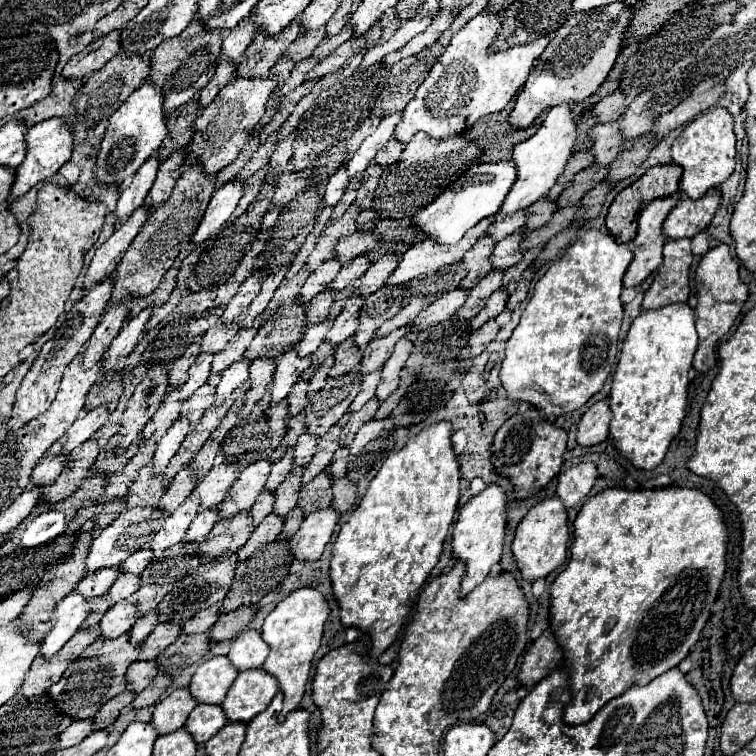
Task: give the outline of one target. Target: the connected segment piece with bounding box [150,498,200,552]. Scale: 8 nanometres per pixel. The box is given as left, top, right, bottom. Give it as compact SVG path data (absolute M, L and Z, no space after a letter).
M188 498L182 506L178 506L168 518L166 518L166 526L154 536L154 542L152 542L152 550L158 552L158 550L166 550L178 542L184 540L184 534L186 530L190 528L192 520L196 518L198 514L198 508L200 508L200 500L194 500L194 498Z

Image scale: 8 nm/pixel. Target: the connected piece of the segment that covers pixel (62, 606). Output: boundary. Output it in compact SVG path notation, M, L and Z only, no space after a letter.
M78 592L68 594L62 602L58 602L56 610L50 616L50 622L54 622L54 626L42 640L40 656L54 656L78 632L78 628L90 616L90 612L92 610L88 598L84 598Z

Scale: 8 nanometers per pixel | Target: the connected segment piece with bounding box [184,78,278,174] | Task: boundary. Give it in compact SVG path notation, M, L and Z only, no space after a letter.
M236 78L232 80L212 104L204 108L204 112L196 118L196 136L186 146L186 168L192 164L202 164L206 174L216 174L224 166L228 166L240 154L242 146L246 144L248 136L260 122L262 114L266 112L266 102L270 94L276 90L276 78Z

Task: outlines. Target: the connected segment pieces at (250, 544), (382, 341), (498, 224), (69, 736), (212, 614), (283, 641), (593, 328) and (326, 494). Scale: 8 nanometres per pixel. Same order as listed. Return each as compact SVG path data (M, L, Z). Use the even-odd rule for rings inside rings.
M270 514L262 520L262 524L256 526L256 532L252 532L250 540L244 544L244 548L238 550L238 558L240 560L246 560L250 558L258 548L274 542L278 538L278 534L282 532L282 526L284 526L284 518L282 516L276 516L276 514Z
M406 324L406 326L394 330L394 332L386 334L386 336L382 336L382 338L374 338L372 344L368 344L368 346L364 348L364 358L362 358L362 364L360 364L362 374L368 374L368 372L380 368L380 366L390 358L390 354L394 352L396 342L398 342L400 338L404 338L406 334L410 334L412 330L414 330L412 324Z
M518 210L514 214L510 214L510 216L502 216L500 214L500 216L496 216L496 222L492 224L492 228L488 232L498 242L498 240L510 236L512 232L516 232L518 228L522 228L526 224L526 214L528 214L526 210Z
M86 718L86 720L74 720L74 722L60 734L58 746L60 746L60 748L76 746L76 744L80 744L92 730L94 730L92 718Z
M214 604L210 608L206 608L206 610L200 610L200 616L196 614L192 620L186 622L182 634L202 634L202 632L208 632L216 624L220 614L222 614L220 604Z
M300 588L286 596L282 602L276 604L276 608L268 614L262 626L262 638L270 646L270 654L264 662L264 670L272 674L278 680L278 688L284 694L284 708L280 716L284 718L288 712L296 710L308 682L308 674L312 668L312 658L320 646L324 622L330 614L328 602L324 596L314 588Z
M588 230L584 234L584 238L580 242L574 242L566 254L554 262L548 272L536 282L534 286L534 296L530 298L522 318L520 318L520 324L514 328L510 340L506 342L506 356L502 360L502 368L500 368L500 382L504 386L504 390L508 392L506 398L514 400L514 402L526 402L538 410L542 410L546 414L548 420L554 420L558 416L564 416L564 414L570 414L574 410L580 410L594 394L598 394L608 378L608 374L612 372L612 366L616 362L616 354L618 354L618 332L620 332L620 324L622 324L622 312L624 312L624 306L620 302L620 292L622 292L622 276L628 268L628 264L632 262L632 252L626 244L618 244L614 240L614 236L610 236L608 232L600 232L600 230Z
M324 470L300 490L298 506L304 508L304 514L310 514L330 506L330 502L332 502L332 472Z

